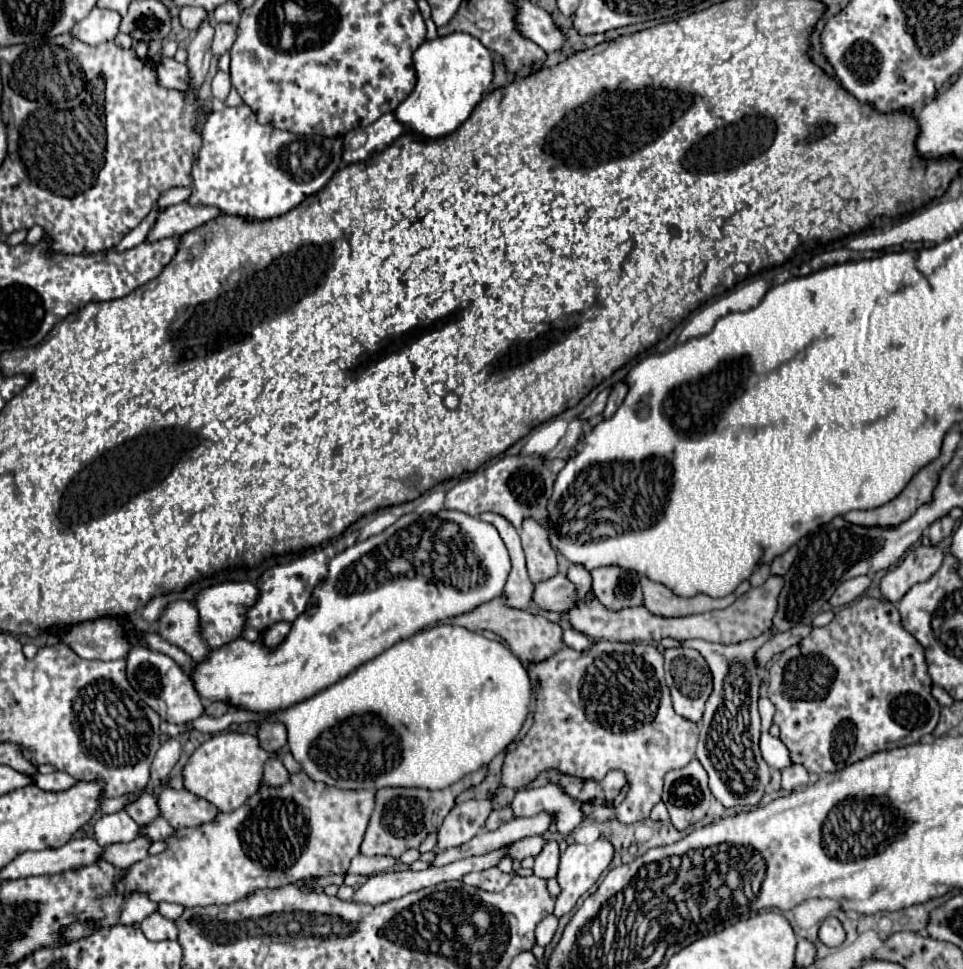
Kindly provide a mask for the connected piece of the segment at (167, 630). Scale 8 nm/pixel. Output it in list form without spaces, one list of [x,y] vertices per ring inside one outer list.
[[[175,601],[167,605],[155,629],[165,641],[181,647],[197,663],[203,655],[207,655],[207,651],[211,651],[207,643],[199,639],[199,615],[195,615],[195,607],[191,607],[189,601]]]

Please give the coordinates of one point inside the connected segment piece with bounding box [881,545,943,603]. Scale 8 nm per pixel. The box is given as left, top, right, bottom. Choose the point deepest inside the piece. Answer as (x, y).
(921, 562)

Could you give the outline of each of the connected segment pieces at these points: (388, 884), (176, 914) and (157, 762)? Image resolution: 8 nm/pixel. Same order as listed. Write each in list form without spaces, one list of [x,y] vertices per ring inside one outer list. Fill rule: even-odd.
[[[501,847],[497,851],[491,851],[487,855],[479,855],[479,857],[467,857],[467,859],[461,859],[461,861],[455,861],[455,863],[447,863],[443,867],[429,867],[425,871],[411,871],[411,869],[391,869],[391,871],[385,871],[385,873],[379,873],[379,875],[371,875],[353,895],[353,901],[355,903],[367,903],[367,905],[381,905],[381,903],[387,903],[391,899],[399,899],[407,893],[413,893],[413,891],[419,891],[419,889],[425,889],[425,887],[431,887],[431,885],[437,885],[437,883],[443,883],[443,881],[453,881],[453,879],[461,879],[463,875],[471,873],[471,871],[483,871],[483,869],[489,869],[493,865],[497,865],[503,857],[505,857],[505,849],[507,847]]]
[[[163,901],[163,903],[159,903],[159,913],[161,913],[163,917],[167,917],[167,919],[175,921],[175,919],[179,919],[179,917],[181,917],[181,913],[183,913],[183,905]]]
[[[169,739],[159,747],[159,751],[153,759],[153,765],[151,765],[151,783],[159,783],[159,781],[169,779],[171,769],[175,767],[175,763],[181,757],[181,751],[183,749],[177,739]]]

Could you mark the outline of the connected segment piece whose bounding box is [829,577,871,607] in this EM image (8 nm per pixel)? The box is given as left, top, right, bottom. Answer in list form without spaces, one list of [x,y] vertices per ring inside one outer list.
[[[853,577],[845,583],[841,583],[835,591],[835,595],[831,597],[831,605],[833,607],[843,607],[843,605],[849,605],[851,601],[855,601],[857,597],[861,597],[865,593],[865,589],[871,585],[871,579],[869,577]]]

